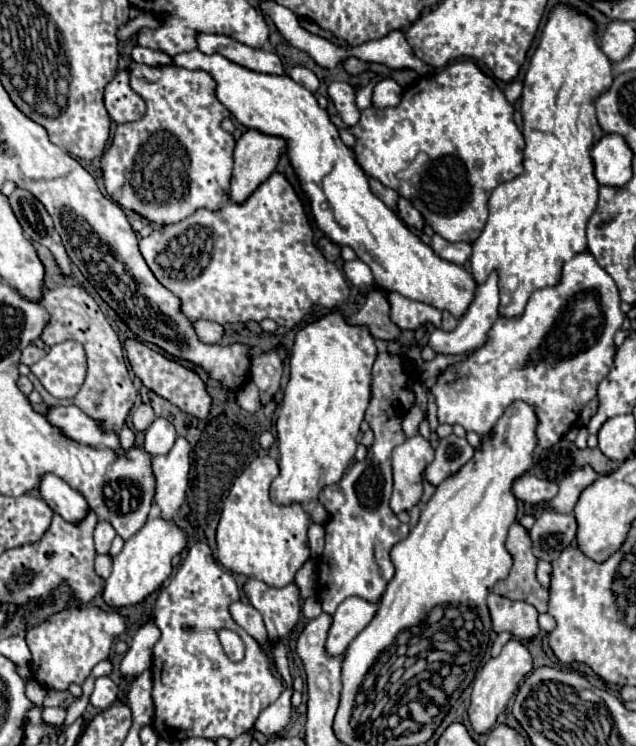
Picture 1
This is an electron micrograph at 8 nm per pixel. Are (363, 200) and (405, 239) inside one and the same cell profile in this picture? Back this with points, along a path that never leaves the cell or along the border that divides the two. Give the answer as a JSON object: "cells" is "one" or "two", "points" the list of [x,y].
{"cells":"one","points":[[388,218]]}

